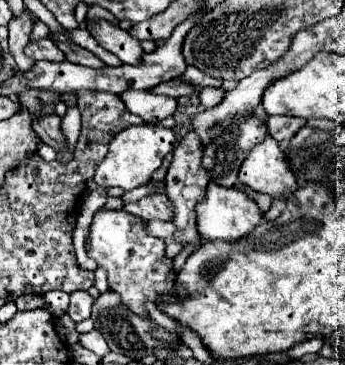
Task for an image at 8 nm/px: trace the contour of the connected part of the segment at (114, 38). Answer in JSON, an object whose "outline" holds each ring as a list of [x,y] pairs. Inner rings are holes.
{"outline":[[[98,19],[94,23],[86,23],[86,29],[98,41],[100,47],[114,53],[122,63],[128,63],[128,65],[140,63],[140,57],[144,55],[144,51],[140,47],[140,41],[130,37],[128,31],[120,29],[118,25],[112,25],[104,19]]]}

